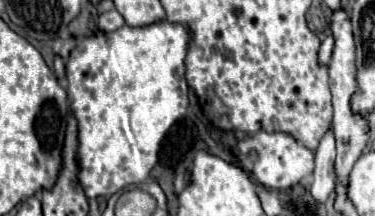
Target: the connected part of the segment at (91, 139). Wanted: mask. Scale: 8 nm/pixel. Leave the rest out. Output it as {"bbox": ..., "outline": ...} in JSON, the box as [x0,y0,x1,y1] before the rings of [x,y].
{"bbox":[66,20,192,198],"outline":[[[158,20],[148,26],[128,26],[114,32],[98,32],[78,40],[76,48],[66,60],[68,102],[78,122],[78,158],[80,158],[80,184],[88,198],[112,196],[128,186],[142,184],[154,164],[162,138],[170,126],[182,120],[188,112],[188,84],[184,58],[192,42],[192,32],[186,24]]]}

